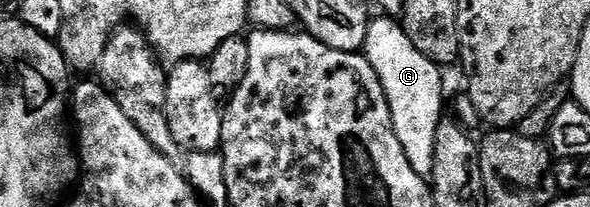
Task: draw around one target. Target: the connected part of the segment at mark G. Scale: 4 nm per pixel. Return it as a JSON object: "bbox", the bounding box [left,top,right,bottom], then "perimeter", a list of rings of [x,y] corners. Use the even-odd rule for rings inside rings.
{"bbox":[363,17,443,180],"perimeter":[[[374,17],[369,23],[363,53],[371,68],[375,68],[379,84],[383,84],[383,92],[391,108],[395,136],[399,136],[399,144],[403,144],[403,152],[407,152],[411,168],[415,168],[421,178],[429,180],[432,179],[435,168],[435,132],[443,117],[443,70],[436,62],[427,60],[427,56],[423,56],[423,52],[419,52],[415,44],[411,44],[411,36],[407,36],[404,25],[396,17],[378,17]]]}

